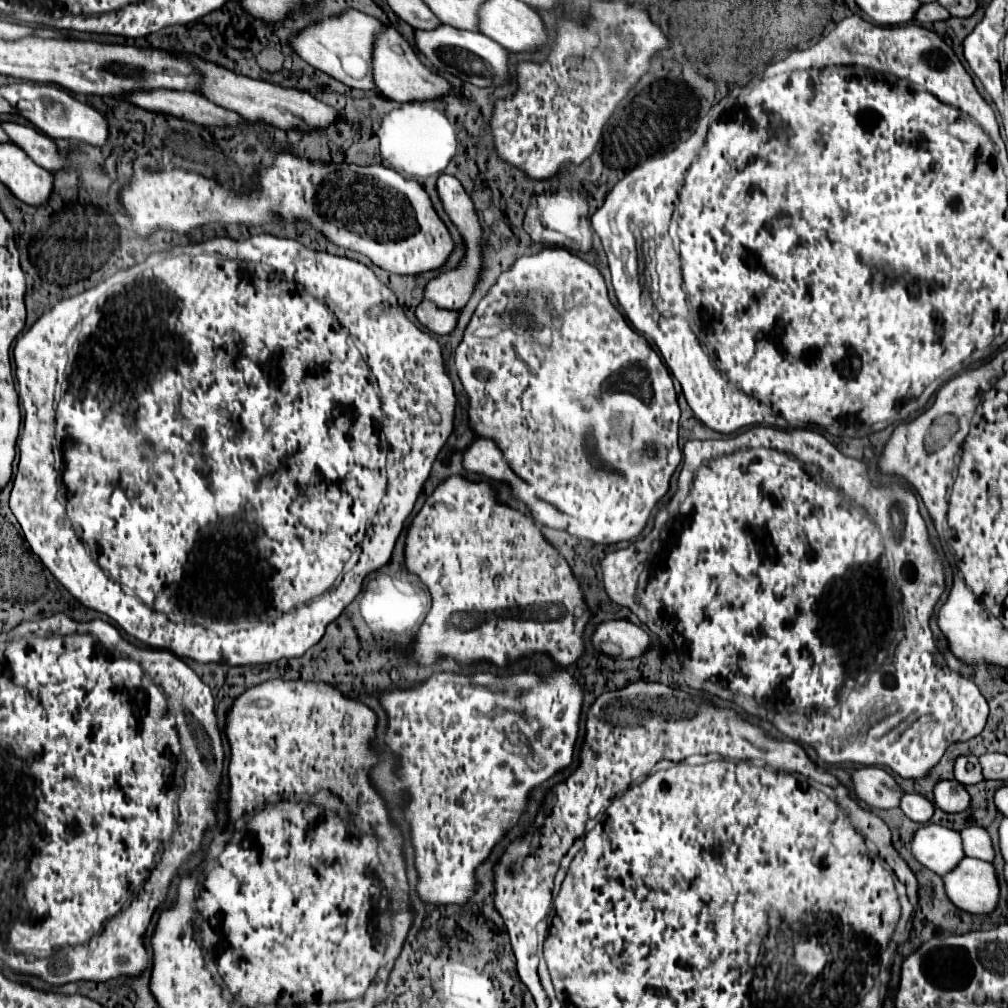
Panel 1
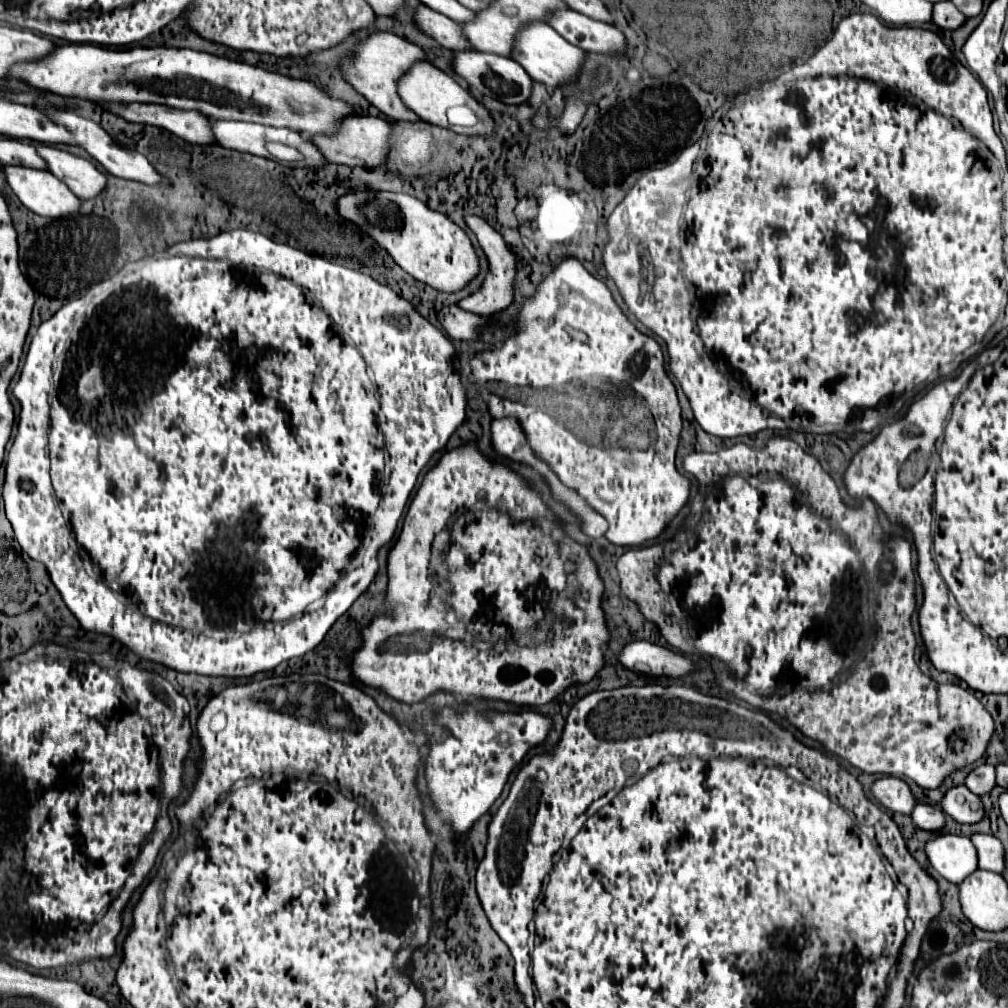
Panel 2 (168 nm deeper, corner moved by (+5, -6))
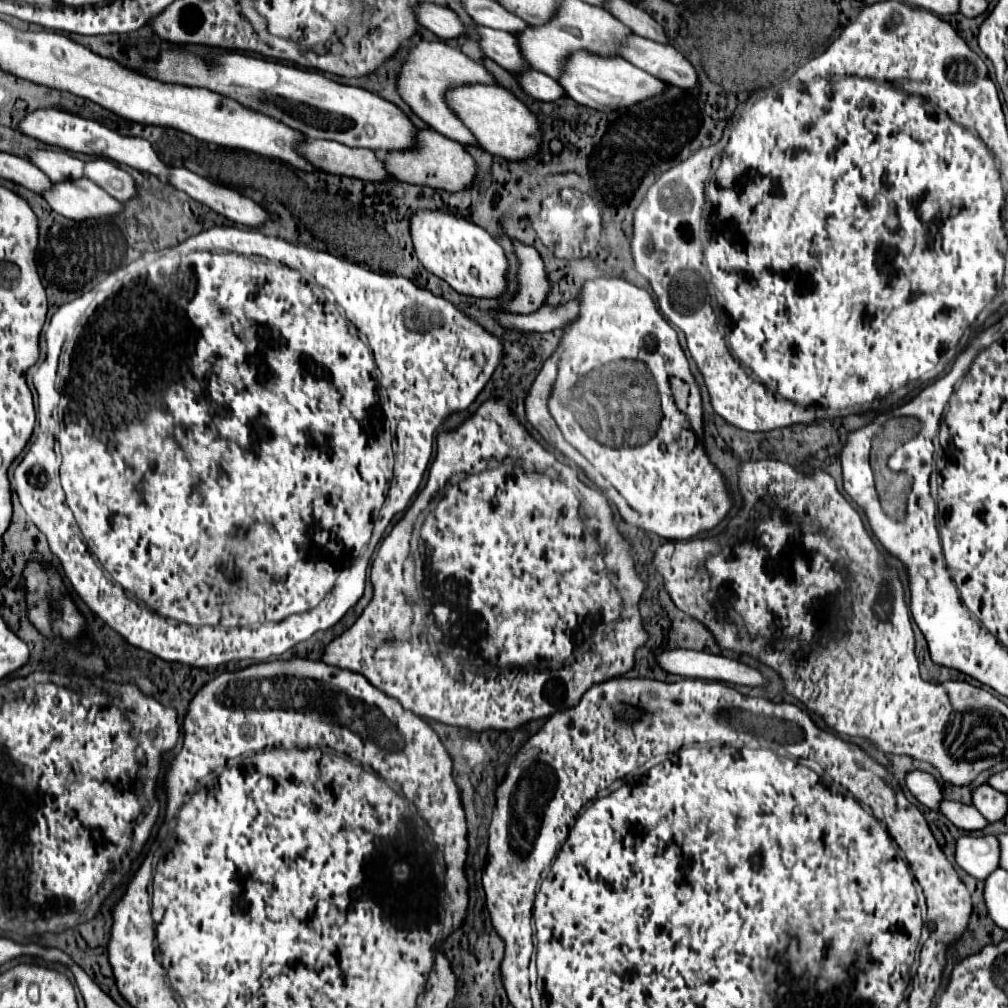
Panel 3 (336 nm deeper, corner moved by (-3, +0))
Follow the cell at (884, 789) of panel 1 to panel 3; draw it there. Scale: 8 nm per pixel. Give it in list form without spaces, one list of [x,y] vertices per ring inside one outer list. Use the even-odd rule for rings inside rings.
[[[912,771],[906,775],[906,783],[908,783],[908,791],[926,807],[930,809],[938,809],[942,803],[942,789],[938,785],[938,781],[924,771]]]

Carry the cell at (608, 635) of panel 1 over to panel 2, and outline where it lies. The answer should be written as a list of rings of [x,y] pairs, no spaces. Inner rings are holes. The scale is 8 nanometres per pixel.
[[[642,639],[628,641],[618,653],[618,661],[626,669],[640,671],[646,675],[680,677],[694,671],[694,665],[680,653],[674,653],[666,647],[660,647]]]

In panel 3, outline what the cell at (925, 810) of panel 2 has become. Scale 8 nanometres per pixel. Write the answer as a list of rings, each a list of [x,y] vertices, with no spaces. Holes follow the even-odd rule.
[[[942,801],[940,811],[960,829],[964,831],[980,831],[988,825],[984,821],[984,815],[976,811],[974,805],[964,805],[964,803],[954,803],[954,801]]]

